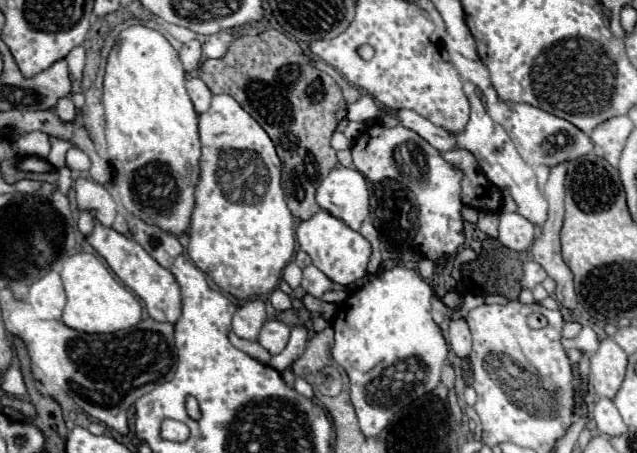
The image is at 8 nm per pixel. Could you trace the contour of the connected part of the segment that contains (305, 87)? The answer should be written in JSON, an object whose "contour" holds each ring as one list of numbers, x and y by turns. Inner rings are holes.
{"contour":[[269,29,259,35,245,35,239,37,231,43,227,55,223,59,207,59,197,73,205,85,213,93,227,93,237,99,237,103,259,121,259,125,269,133,271,141,277,147,277,155,283,161,281,171,283,171,283,191,285,191,285,201,291,213,303,221,315,215,321,207,315,203,315,191,319,177,329,175,337,167,337,157,335,149,331,147,331,135,337,127,337,123,347,115,347,103,343,99,341,87,325,73,319,71,317,67,311,65,311,59,303,49,299,47,297,41,285,37,281,31]]}

